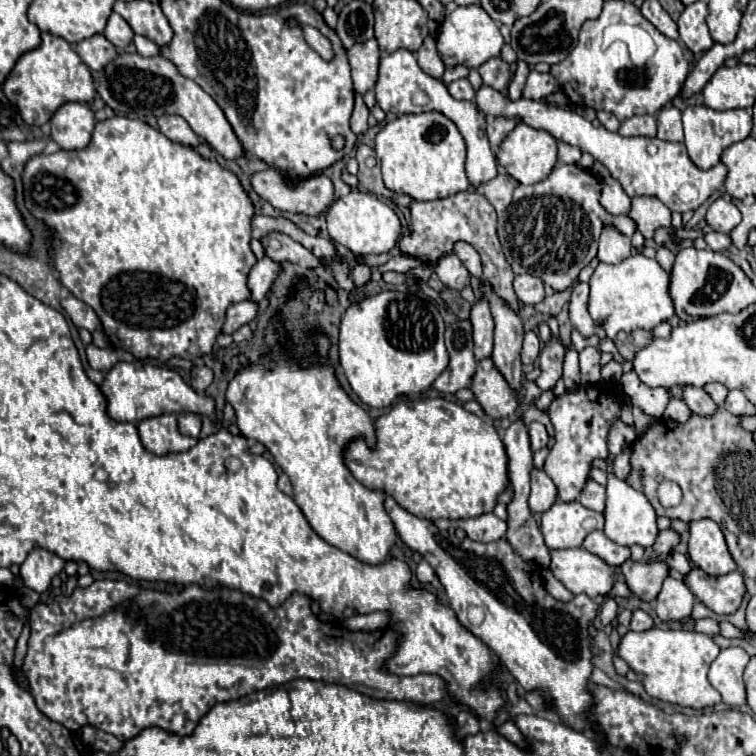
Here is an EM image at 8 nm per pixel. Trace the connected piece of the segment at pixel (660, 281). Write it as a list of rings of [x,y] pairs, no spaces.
[[[632,254],[620,264],[600,262],[590,276],[588,312],[594,322],[604,328],[608,338],[614,338],[618,332],[634,332],[638,328],[652,330],[660,322],[674,316],[668,284],[668,272],[664,272],[656,260],[650,260],[644,254]]]

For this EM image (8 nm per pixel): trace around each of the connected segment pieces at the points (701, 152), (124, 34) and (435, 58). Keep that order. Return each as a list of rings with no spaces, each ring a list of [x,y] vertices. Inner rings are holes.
[[[696,104],[696,106],[688,106],[682,112],[682,122],[684,122],[684,134],[686,134],[684,144],[688,148],[688,156],[702,170],[716,166],[720,162],[722,152],[728,146],[732,146],[734,142],[750,136],[750,130],[752,130],[752,114],[748,110],[742,110],[742,108],[712,110],[704,104]]]
[[[116,12],[110,14],[108,18],[108,26],[104,30],[104,36],[118,48],[118,50],[124,50],[130,46],[132,38],[134,38],[134,32],[130,28],[130,24]]]
[[[425,38],[422,48],[416,52],[416,58],[418,58],[418,64],[420,68],[432,76],[432,78],[440,78],[442,72],[444,72],[444,62],[438,54],[436,48],[436,42],[432,38]]]

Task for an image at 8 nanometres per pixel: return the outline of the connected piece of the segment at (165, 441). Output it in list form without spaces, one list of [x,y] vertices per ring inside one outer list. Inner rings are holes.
[[[174,414],[146,418],[146,420],[138,422],[138,432],[140,432],[140,440],[146,446],[146,450],[154,452],[156,456],[186,452],[198,442],[196,438],[182,436],[178,432]]]

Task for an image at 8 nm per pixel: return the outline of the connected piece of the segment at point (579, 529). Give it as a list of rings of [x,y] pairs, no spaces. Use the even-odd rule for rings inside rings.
[[[578,500],[556,502],[542,514],[540,532],[548,548],[578,548],[584,538],[604,528],[604,516],[582,506]],[[588,518],[588,530],[584,520]]]

